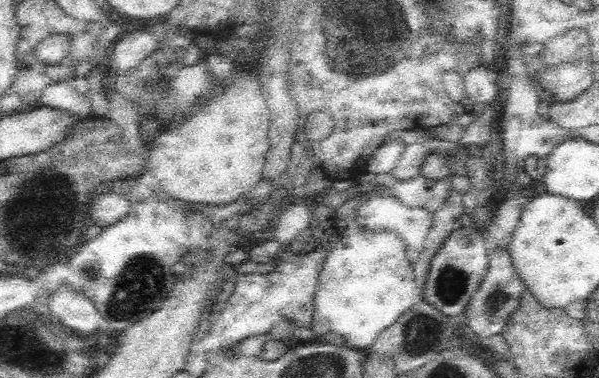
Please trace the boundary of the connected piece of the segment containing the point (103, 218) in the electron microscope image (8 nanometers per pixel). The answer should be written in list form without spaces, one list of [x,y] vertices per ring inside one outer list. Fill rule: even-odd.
[[[105,192],[101,194],[99,198],[93,198],[91,202],[91,220],[95,225],[100,226],[101,228],[111,226],[113,222],[121,220],[125,216],[129,208],[130,202],[119,194],[119,192]]]

